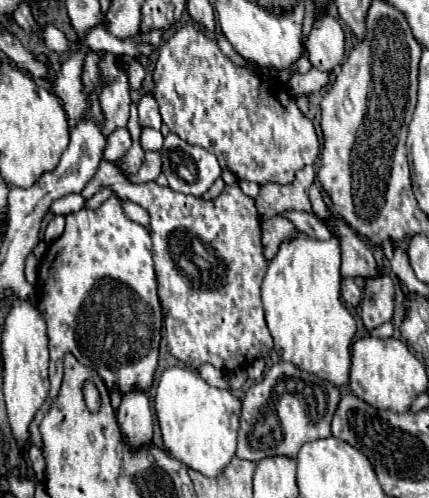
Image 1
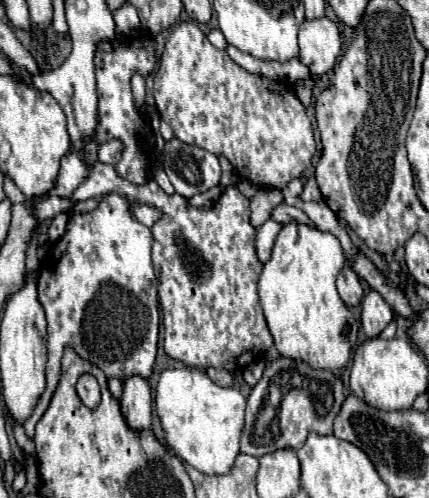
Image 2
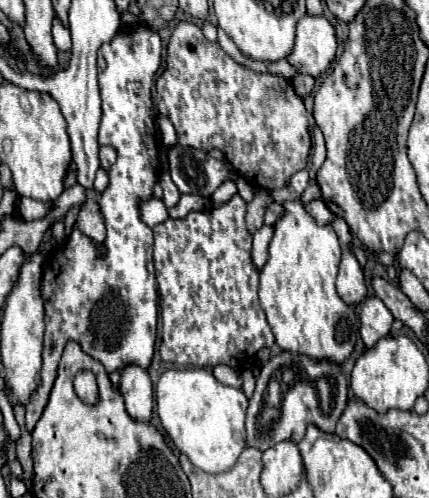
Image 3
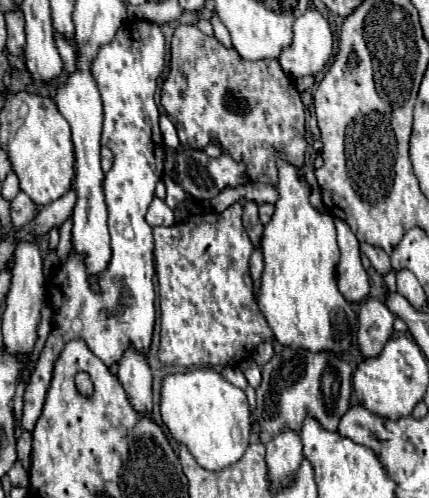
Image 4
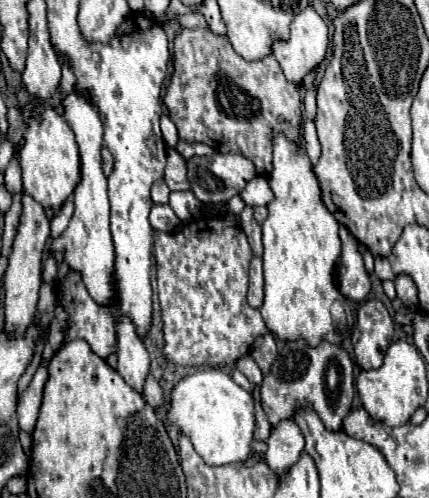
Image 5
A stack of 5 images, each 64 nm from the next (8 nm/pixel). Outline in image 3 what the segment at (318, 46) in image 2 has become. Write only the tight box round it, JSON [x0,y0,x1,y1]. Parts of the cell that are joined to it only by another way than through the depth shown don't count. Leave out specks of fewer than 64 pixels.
[286,14,338,78]

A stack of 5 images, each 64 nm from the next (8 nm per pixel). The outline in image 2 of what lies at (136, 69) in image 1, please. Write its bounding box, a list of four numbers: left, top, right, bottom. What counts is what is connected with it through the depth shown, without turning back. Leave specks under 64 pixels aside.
[132,74,146,109]

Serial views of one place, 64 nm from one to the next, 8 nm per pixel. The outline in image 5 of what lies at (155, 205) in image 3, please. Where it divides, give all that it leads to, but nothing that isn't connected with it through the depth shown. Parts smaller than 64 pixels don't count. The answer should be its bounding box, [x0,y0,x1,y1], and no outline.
[150,204,180,232]

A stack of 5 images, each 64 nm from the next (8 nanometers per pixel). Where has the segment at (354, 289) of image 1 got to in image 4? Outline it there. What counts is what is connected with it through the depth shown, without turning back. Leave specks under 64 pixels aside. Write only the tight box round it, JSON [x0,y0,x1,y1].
[338,232,370,302]

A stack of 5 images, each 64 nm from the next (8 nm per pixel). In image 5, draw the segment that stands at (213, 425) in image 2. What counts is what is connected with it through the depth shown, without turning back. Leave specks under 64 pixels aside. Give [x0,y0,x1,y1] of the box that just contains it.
[168,368,256,466]

